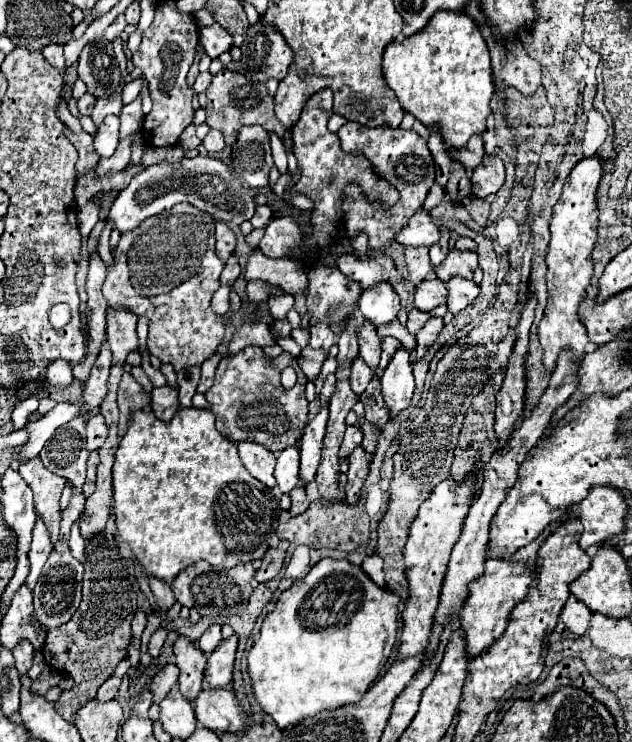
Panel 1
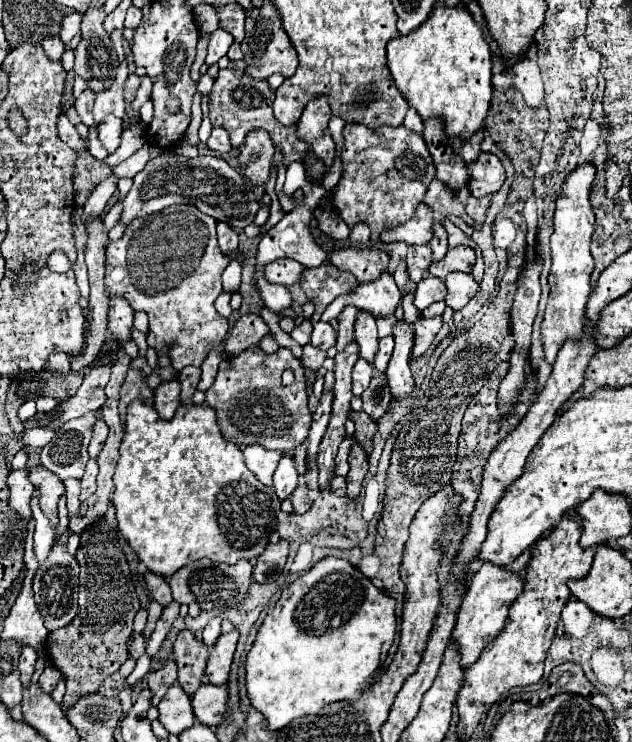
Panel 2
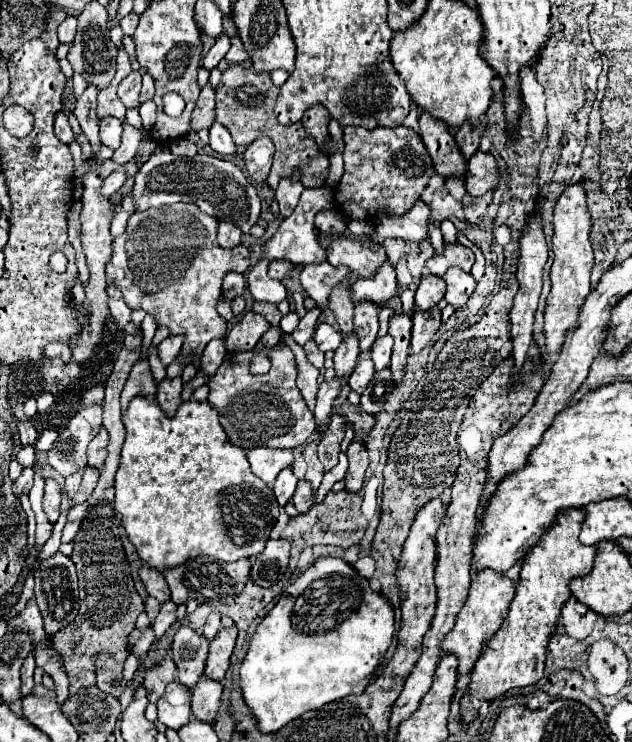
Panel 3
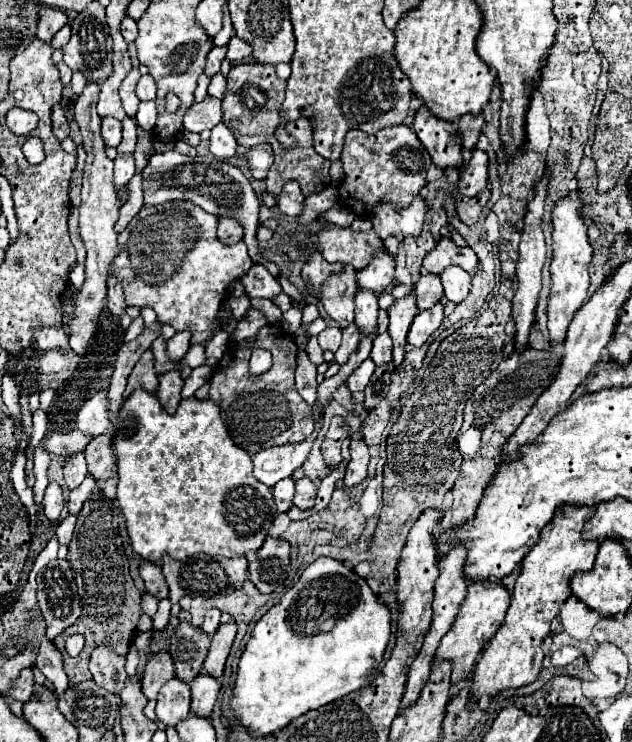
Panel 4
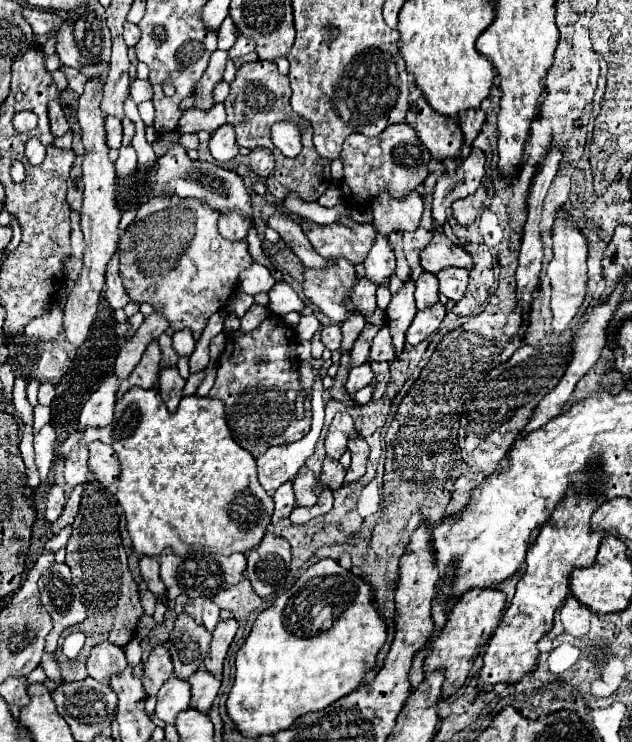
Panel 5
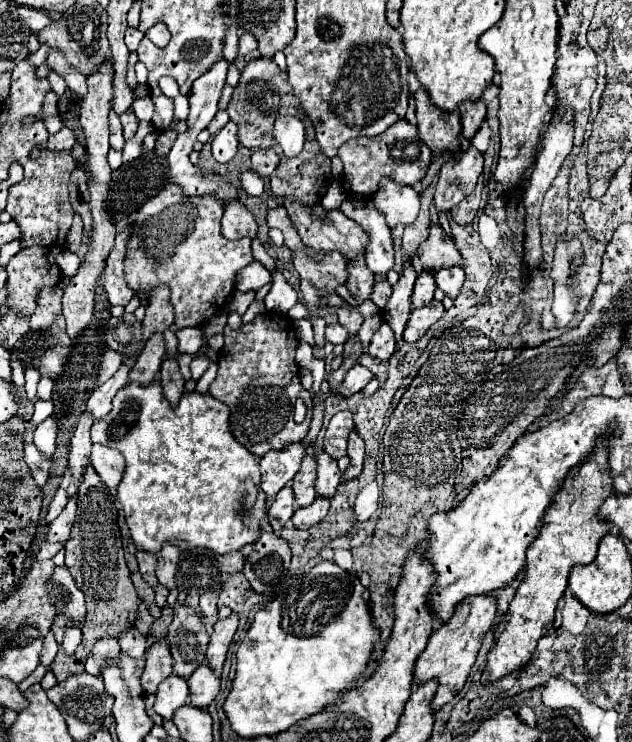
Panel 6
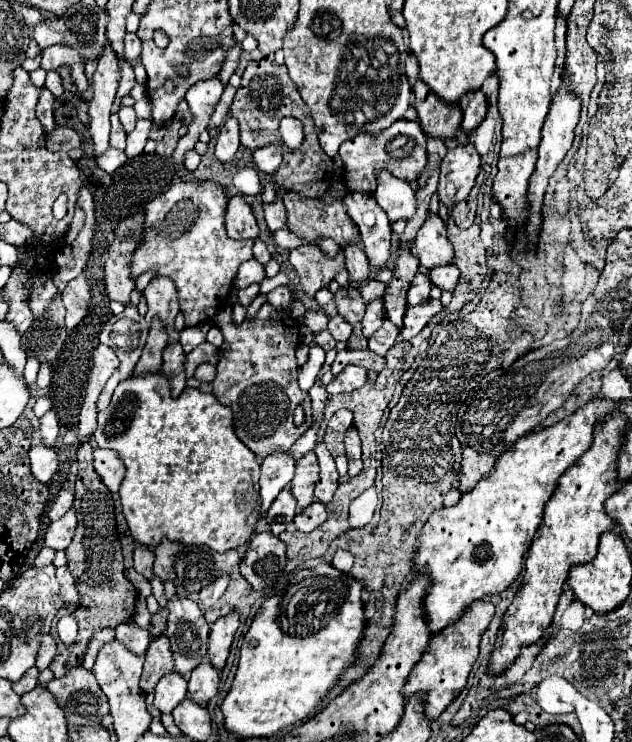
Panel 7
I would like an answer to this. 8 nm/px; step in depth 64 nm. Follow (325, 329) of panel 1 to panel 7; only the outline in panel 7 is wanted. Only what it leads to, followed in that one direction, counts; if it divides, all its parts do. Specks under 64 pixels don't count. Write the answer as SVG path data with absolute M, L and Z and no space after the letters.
M334 316L330 322L328 322L328 330L330 334L334 336L334 340L348 340L350 334L352 334L352 326L342 318L342 316Z

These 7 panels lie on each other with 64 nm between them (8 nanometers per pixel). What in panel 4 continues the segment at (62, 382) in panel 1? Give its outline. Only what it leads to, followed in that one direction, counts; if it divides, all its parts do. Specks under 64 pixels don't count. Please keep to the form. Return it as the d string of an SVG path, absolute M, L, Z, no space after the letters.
M46 326L42 330L34 332L36 336L36 344L40 350L52 350L52 348L68 348L68 336L64 332L64 328L56 328L56 326Z

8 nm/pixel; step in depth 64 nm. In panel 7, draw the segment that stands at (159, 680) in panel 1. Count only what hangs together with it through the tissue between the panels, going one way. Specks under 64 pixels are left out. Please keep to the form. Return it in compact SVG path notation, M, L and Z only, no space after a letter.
M164 634L150 640L150 646L146 650L146 664L140 678L140 688L144 692L154 692L154 686L162 676L174 670L174 658L170 652L170 642Z

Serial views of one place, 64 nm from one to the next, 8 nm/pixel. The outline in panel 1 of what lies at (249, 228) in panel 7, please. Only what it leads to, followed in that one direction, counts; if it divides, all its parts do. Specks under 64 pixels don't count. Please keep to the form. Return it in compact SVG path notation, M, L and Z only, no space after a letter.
M218 222L216 224L216 254L226 262L232 256L234 248L236 248L236 234L224 222Z

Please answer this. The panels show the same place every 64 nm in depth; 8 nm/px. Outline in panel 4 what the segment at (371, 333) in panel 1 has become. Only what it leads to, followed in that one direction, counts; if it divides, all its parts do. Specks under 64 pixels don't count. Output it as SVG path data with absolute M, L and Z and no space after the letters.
M364 288L356 290L356 318L354 322L360 324L362 332L376 332L376 318L378 318L378 296Z

